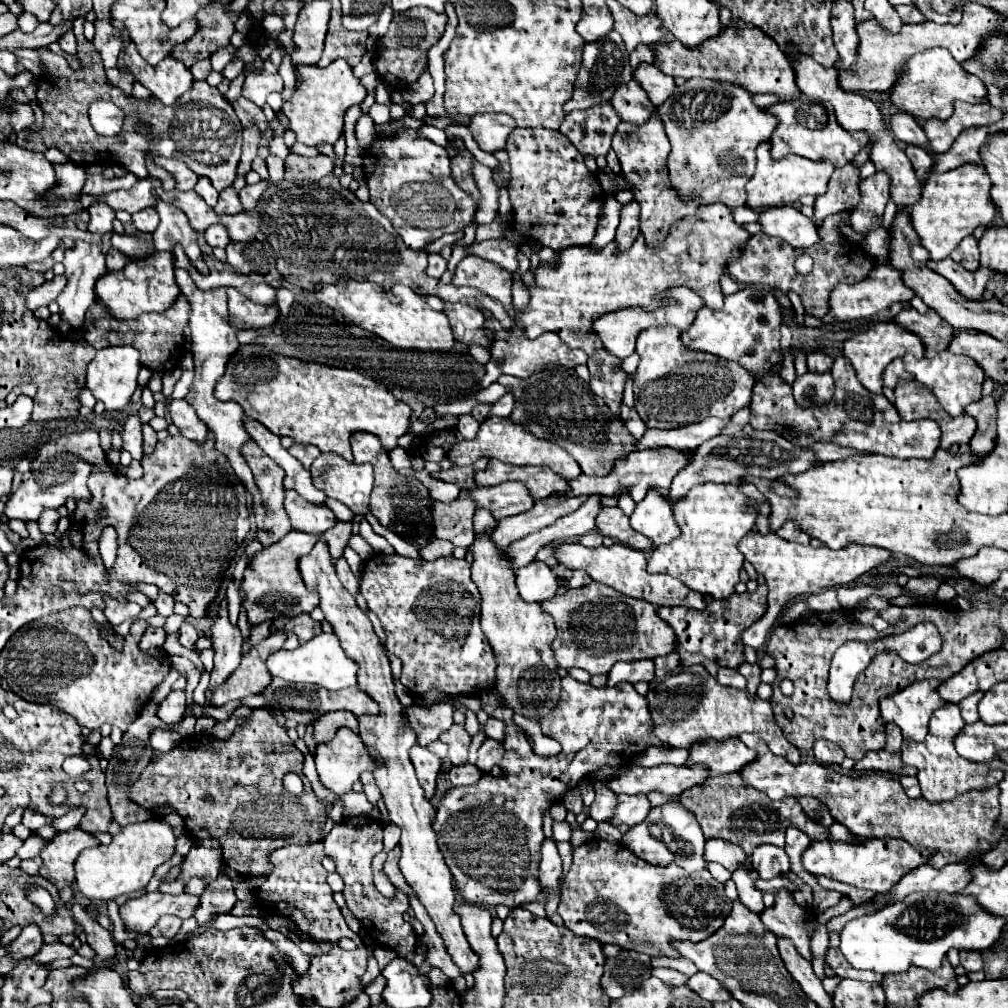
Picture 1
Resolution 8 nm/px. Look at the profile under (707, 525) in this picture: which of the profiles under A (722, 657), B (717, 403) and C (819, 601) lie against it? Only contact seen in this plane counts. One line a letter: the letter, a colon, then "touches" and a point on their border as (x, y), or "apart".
A: touches (721, 598)
B: apart
C: apart

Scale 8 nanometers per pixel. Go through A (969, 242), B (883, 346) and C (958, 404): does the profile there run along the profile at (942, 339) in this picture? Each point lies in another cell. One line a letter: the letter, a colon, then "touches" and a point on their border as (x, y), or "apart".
A: apart
B: touches (915, 333)
C: touches (936, 354)

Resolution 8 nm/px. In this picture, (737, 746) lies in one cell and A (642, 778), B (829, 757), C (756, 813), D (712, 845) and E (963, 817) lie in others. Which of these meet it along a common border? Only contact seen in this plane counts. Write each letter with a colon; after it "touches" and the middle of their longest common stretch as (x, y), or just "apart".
A: touches (702, 764)
B: apart
C: touches (724, 774)
D: apart
E: touches (750, 748)

